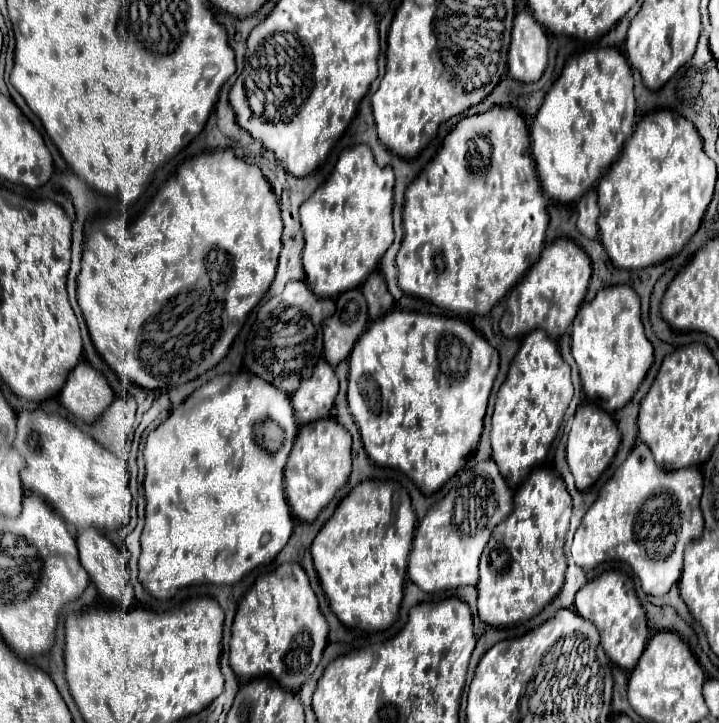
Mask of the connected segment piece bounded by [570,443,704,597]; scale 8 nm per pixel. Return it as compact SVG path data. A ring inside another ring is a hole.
M636 443L626 461L602 485L572 541L572 559L582 569L594 569L600 561L622 559L642 581L648 595L664 595L682 573L684 547L702 535L700 511L702 473L698 467L678 471L660 469L644 443Z

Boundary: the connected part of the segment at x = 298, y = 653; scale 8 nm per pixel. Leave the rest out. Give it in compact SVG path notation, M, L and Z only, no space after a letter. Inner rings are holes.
M284 563L274 573L258 579L238 603L230 641L230 667L242 679L252 679L270 673L282 687L298 689L318 667L322 651L326 647L326 639L328 625L318 609L318 599L308 583L304 569L300 567L300 563Z

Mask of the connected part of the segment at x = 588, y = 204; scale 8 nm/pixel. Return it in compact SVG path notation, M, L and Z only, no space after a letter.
M588 191L580 201L578 201L578 229L586 237L596 237L598 235L598 203L596 203L596 191Z

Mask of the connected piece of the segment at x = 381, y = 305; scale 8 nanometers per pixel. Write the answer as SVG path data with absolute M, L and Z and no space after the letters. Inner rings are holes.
M374 271L366 279L366 283L362 285L362 291L364 291L364 297L368 301L368 309L370 309L372 319L378 319L380 315L386 315L388 309L392 309L394 299L388 293L386 279L384 279L384 275L380 271Z

